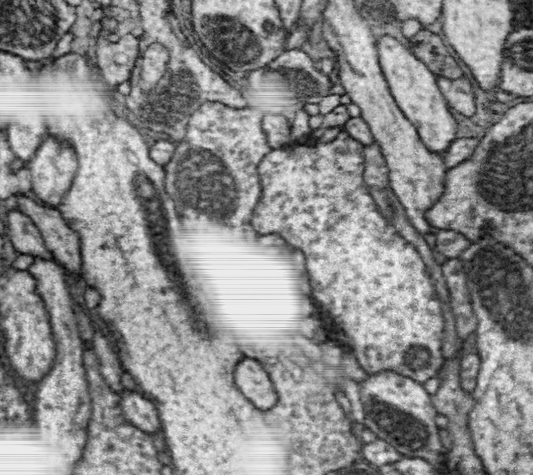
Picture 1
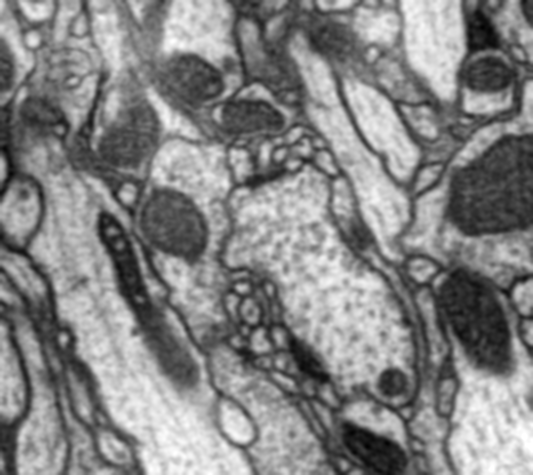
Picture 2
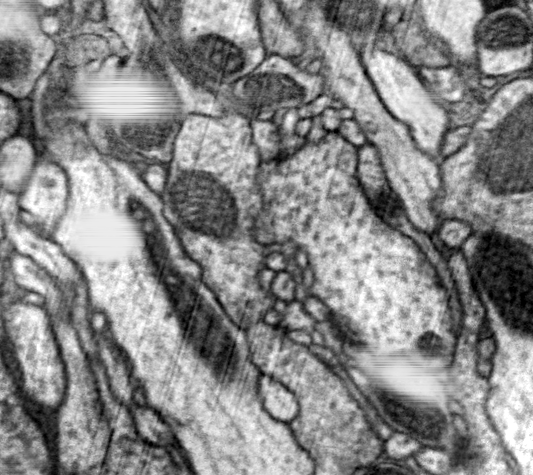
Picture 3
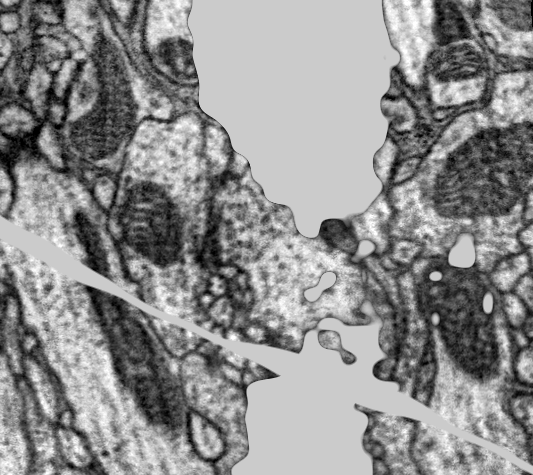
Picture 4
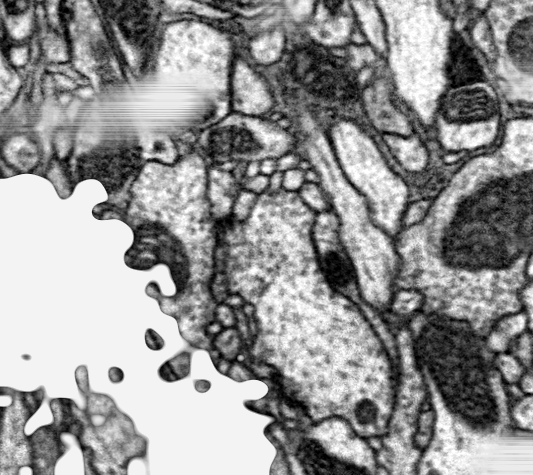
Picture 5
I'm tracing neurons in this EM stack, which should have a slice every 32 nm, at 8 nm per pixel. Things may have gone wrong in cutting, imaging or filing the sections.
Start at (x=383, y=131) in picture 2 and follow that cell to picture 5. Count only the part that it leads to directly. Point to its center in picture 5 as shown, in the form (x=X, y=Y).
(x=360, y=158)

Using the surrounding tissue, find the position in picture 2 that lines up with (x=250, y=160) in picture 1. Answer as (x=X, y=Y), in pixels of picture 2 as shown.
(x=215, y=196)

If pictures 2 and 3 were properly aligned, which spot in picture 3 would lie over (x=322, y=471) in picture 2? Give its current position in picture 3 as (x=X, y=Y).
(x=365, y=440)

